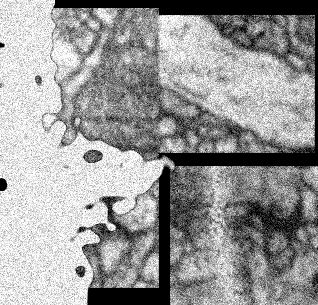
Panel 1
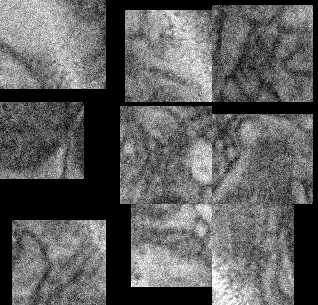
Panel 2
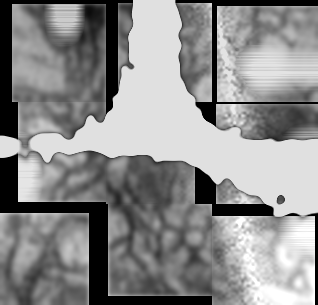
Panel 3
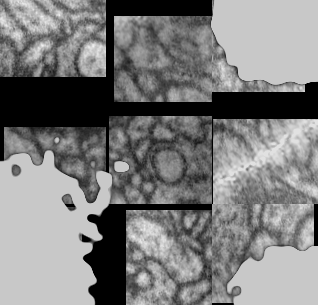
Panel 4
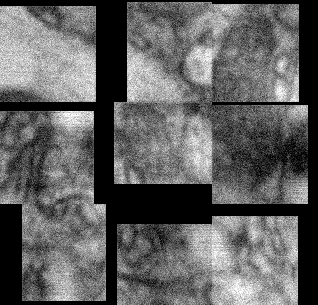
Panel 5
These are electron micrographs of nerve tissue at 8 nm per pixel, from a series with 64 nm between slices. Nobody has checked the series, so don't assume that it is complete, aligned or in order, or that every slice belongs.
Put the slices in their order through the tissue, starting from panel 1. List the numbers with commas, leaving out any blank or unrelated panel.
1, 5, 2, 4, 3

